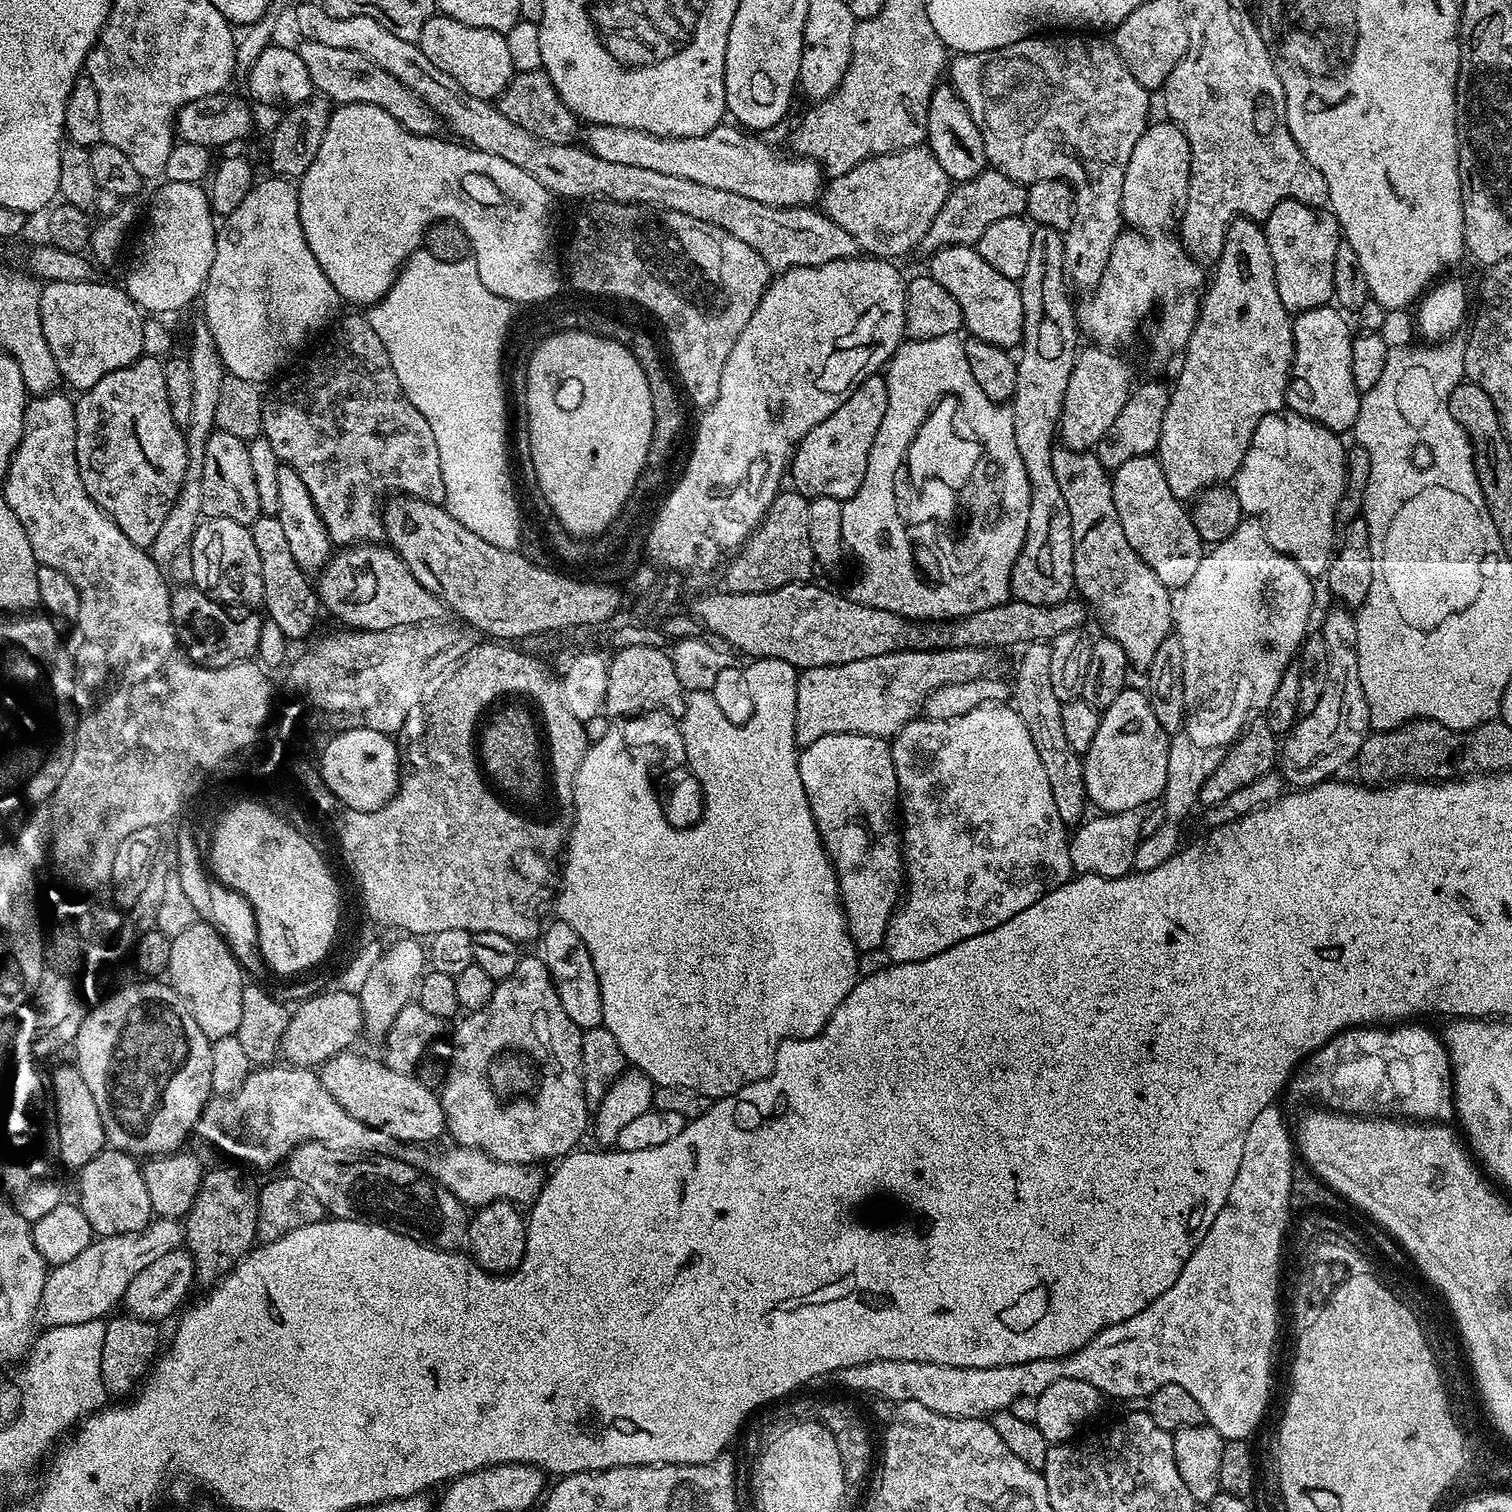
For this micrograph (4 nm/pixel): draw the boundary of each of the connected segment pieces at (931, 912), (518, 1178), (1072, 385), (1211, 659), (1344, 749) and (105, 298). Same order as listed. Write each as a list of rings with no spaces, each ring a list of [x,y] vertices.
[[[985,703],[976,706],[969,713],[941,720],[913,718],[907,724],[903,724],[900,731],[891,737],[890,747],[898,789],[898,812],[902,817],[902,868],[906,876],[908,872],[908,900],[902,901],[901,904],[899,901],[898,907],[888,919],[884,935],[883,949],[888,952],[891,963],[905,964],[925,960],[934,954],[942,954],[942,950],[966,938],[974,938],[974,934],[994,930],[994,926],[1014,918],[1014,914],[1022,914],[1022,910],[1034,906],[1038,898],[1042,898],[1059,884],[1064,884],[1073,875],[1068,849],[1069,833],[1058,816],[1058,807],[1054,804],[1050,781],[1046,776],[1046,770],[1043,769],[1038,750],[1035,749],[1028,729],[1011,703]]]
[[[451,1147],[438,1153],[429,1162],[427,1171],[437,1184],[450,1190],[450,1194],[454,1194],[454,1198],[458,1198],[461,1204],[469,1209],[481,1208],[482,1205],[495,1200],[508,1200],[517,1206],[528,1206],[535,1201],[545,1186],[546,1176],[545,1173],[539,1172],[539,1167],[495,1160],[492,1156],[487,1156],[481,1148]]]
[[[1116,354],[1113,360],[1104,356],[1104,364],[1100,364],[1100,368],[1084,364],[1084,376],[1070,376],[1066,397],[1063,398],[1063,414],[1058,425],[1065,447],[1077,452],[1087,451],[1093,449],[1105,436],[1132,393],[1124,392],[1124,367],[1127,364],[1129,363],[1121,355]]]
[[[1256,522],[1240,523],[1230,538],[1205,551],[1202,562],[1198,562],[1198,570],[1194,570],[1194,578],[1186,582],[1174,608],[1174,632],[1180,637],[1186,654],[1185,689],[1198,687],[1200,680],[1219,677],[1216,668],[1236,668],[1232,674],[1236,678],[1252,676],[1252,672],[1256,672],[1252,680],[1261,687],[1260,700],[1267,706],[1270,698],[1274,698],[1274,690],[1278,690],[1278,682],[1282,682],[1282,674],[1293,663],[1309,631],[1308,619],[1312,616],[1312,603],[1316,600],[1312,584],[1313,577],[1307,576],[1296,560],[1270,546],[1263,527]]]
[[[1351,643],[1335,644],[1328,649],[1328,681],[1322,690],[1322,698],[1318,698],[1318,706],[1310,710],[1310,714],[1300,716],[1292,731],[1287,733],[1282,751],[1278,756],[1278,771],[1289,785],[1297,789],[1311,788],[1324,780],[1333,779],[1344,767],[1355,761],[1358,750],[1364,739],[1370,734],[1366,694],[1362,694],[1362,678],[1358,678],[1358,654]]]
[[[90,279],[49,280],[40,289],[40,317],[42,318],[42,330],[46,334],[46,342],[50,342],[50,350],[54,354],[54,362],[58,362],[58,370],[63,383],[73,384],[76,390],[94,386],[98,378],[122,366],[133,364],[144,352],[143,330],[146,320],[142,318],[144,316],[141,309],[137,307],[123,287],[115,288],[112,284],[95,284]]]

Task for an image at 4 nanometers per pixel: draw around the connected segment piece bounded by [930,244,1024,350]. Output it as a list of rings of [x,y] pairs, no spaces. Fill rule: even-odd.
[[[955,244],[941,248],[931,257],[930,275],[938,280],[954,296],[954,301],[961,307],[963,327],[975,339],[985,340],[999,348],[1015,349],[1024,338],[1024,316],[1022,294],[1017,281],[998,274],[994,266],[989,266],[986,258],[978,254],[975,247]]]

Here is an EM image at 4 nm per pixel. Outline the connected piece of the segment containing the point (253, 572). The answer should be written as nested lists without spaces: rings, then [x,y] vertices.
[[[230,518],[201,519],[196,533],[192,535],[190,549],[193,562],[192,584],[200,591],[223,604],[264,604],[262,562],[258,562],[254,538],[245,525],[230,522]]]

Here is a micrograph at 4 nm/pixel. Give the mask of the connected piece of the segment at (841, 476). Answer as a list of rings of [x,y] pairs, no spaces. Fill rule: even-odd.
[[[877,374],[866,378],[852,389],[852,393],[818,426],[807,432],[800,443],[795,445],[794,455],[790,460],[790,476],[795,491],[809,498],[829,496],[841,502],[852,497],[862,486],[866,474],[866,462],[870,446],[874,446],[874,434],[882,426],[882,414],[886,414],[888,401],[888,382],[883,375]]]

